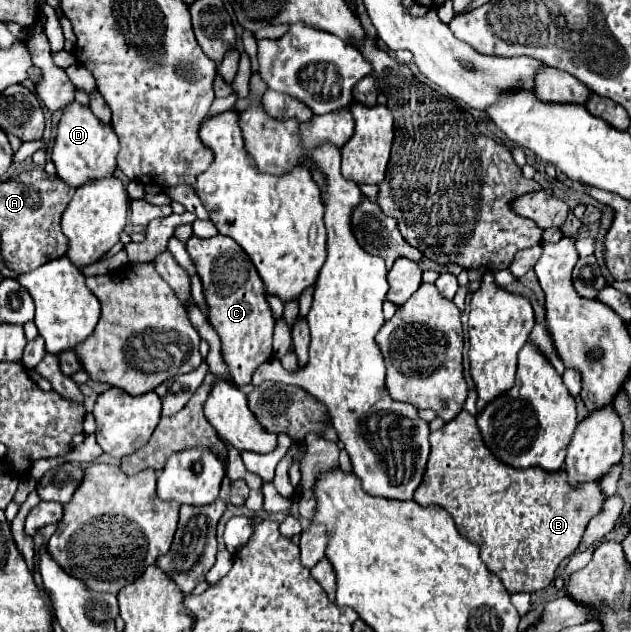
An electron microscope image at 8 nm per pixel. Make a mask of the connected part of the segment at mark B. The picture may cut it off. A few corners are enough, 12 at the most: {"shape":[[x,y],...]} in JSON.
{"shape":[[465,409],[413,497],[509,593],[539,591],[605,503],[599,481],[501,463]]}

